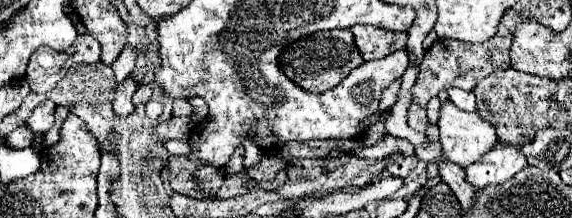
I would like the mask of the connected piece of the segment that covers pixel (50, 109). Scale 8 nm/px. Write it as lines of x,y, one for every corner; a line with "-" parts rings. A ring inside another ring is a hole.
44,101
44,103
40,103
40,105
32,111
32,115
30,115
30,119
28,119
30,129
32,129
34,133
46,133
46,131
52,127
52,123
54,123
54,109
56,109
56,103
54,103
54,101

